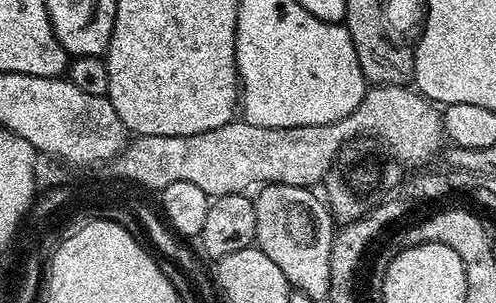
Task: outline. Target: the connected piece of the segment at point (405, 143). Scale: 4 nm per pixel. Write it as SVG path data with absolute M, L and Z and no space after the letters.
M374 85L367 90L360 105L356 105L356 109L352 109L352 113L348 113L348 117L340 121L303 127L265 127L245 121L231 121L220 125L220 129L208 129L208 133L192 133L188 137L140 135L129 140L126 150L113 160L112 166L116 168L118 174L133 176L139 188L151 187L154 193L161 193L165 187L176 181L188 181L191 185L197 185L211 197L246 193L250 191L249 187L257 188L259 185L271 183L314 189L317 188L317 183L319 186L325 180L326 174L334 165L334 160L341 155L343 147L359 137L379 139L374 141L383 148L386 146L385 150L399 164L426 163L441 149L442 143L444 144L442 116L439 108L413 86Z

